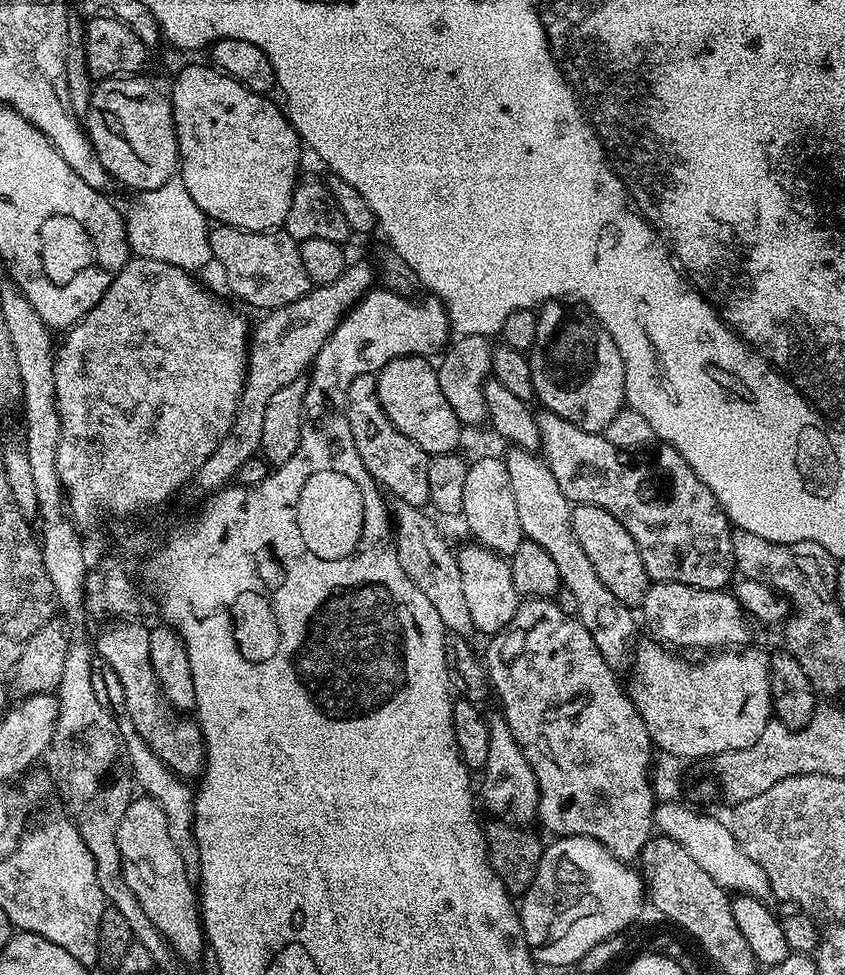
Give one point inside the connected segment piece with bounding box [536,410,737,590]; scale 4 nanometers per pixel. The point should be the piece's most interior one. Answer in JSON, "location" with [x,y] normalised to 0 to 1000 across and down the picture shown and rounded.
{"location":[808,548]}

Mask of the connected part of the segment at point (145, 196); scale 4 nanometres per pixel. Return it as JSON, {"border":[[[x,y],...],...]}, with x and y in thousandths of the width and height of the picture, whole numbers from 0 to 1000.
{"border":[[[212,178],[206,179],[201,183],[200,187],[196,187],[193,191],[187,191],[186,195],[173,196],[167,198],[162,203],[161,207],[155,211],[153,217],[149,217],[148,221],[148,234],[151,240],[151,251],[155,259],[162,264],[179,265],[182,268],[187,269],[196,269],[199,272],[211,273],[213,276],[218,278],[234,279],[234,276],[241,274],[245,270],[249,271],[251,267],[251,257],[247,252],[247,240],[250,238],[249,235],[249,227],[246,223],[239,215],[236,215],[234,209],[230,207],[230,203],[225,202],[225,197],[220,195],[220,189],[215,186],[215,183]]]}

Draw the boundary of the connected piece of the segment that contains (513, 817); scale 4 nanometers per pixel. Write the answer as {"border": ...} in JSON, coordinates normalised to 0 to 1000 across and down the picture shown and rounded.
{"border":[[[579,733],[578,768],[575,769],[575,786],[570,789],[573,801],[567,801],[566,816],[573,819],[575,828],[587,839],[600,839],[606,843],[630,843],[636,840],[634,828],[639,822],[637,802],[632,798],[632,790],[627,790],[627,782],[622,782],[622,773],[608,761],[608,753],[604,753],[604,745],[598,741],[595,733]]]}

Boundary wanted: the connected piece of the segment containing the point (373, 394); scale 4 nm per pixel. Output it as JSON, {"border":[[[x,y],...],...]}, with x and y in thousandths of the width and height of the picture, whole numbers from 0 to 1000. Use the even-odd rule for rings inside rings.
{"border":[[[441,383],[424,384],[419,392],[414,392],[414,400],[409,403],[409,425],[424,470],[428,470],[440,491],[460,510],[464,508],[485,519],[502,521],[509,514],[509,469],[493,455],[485,453],[480,445],[471,442],[466,433],[462,433],[457,421],[452,421],[452,412],[447,412],[447,396]]]}

